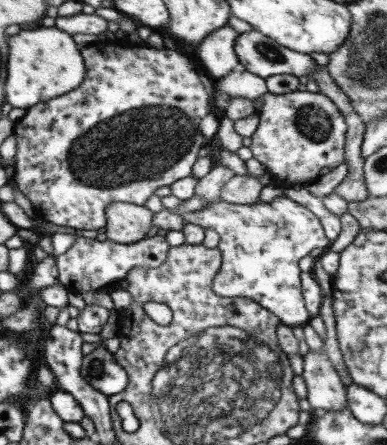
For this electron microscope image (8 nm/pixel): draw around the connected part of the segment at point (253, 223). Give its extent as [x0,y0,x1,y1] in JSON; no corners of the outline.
[181,195,332,325]

